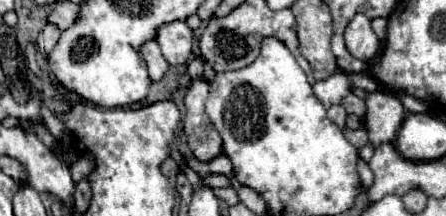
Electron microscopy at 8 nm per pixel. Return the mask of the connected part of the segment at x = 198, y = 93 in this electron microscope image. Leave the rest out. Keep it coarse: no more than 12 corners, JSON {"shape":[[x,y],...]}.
{"shape":[[193,81],[185,95],[183,131],[191,153],[211,161],[221,135],[205,115],[209,83]]}

